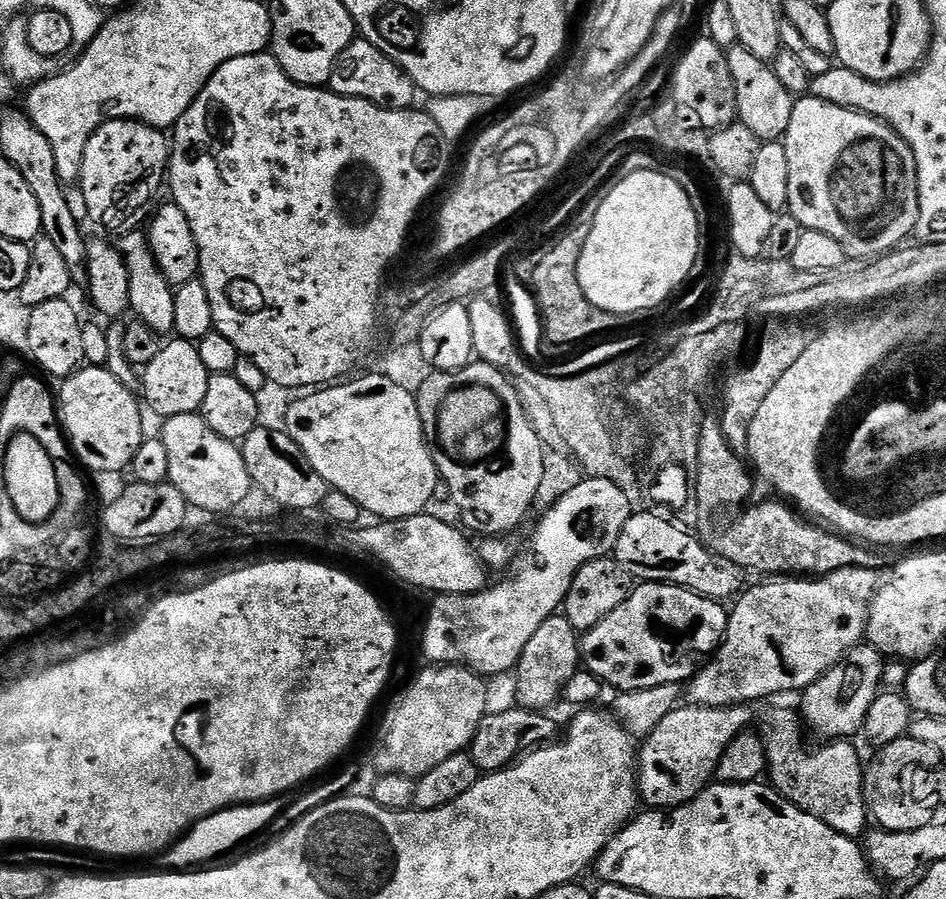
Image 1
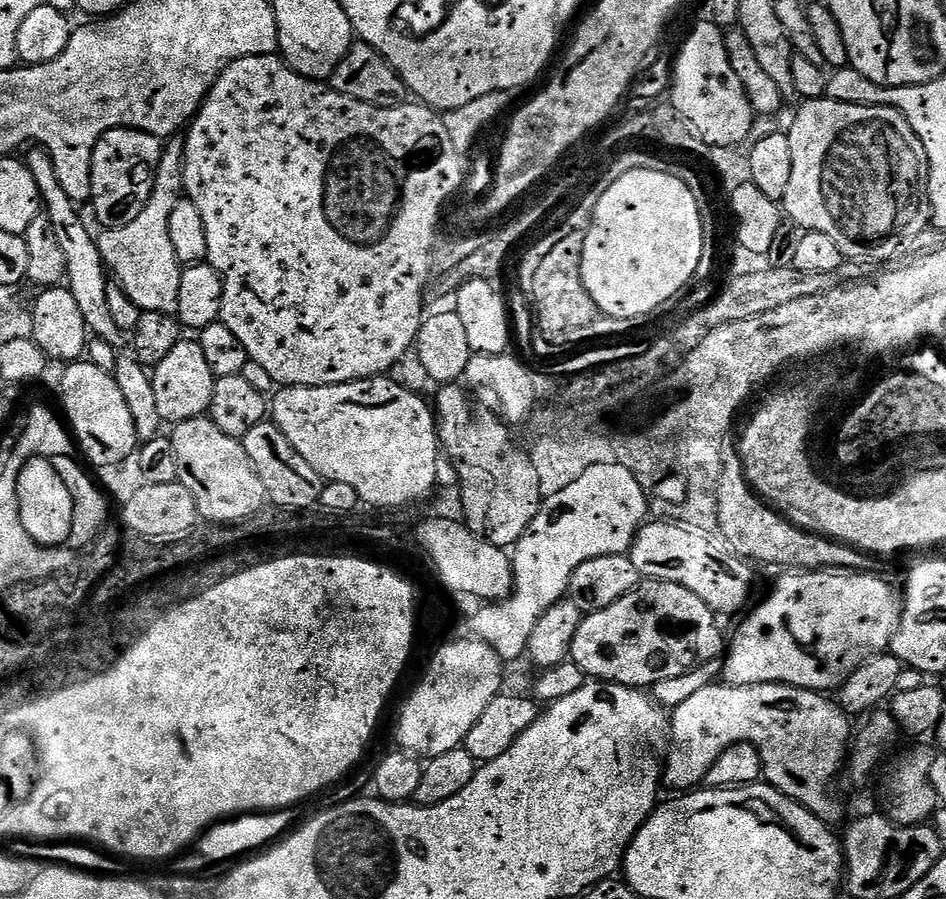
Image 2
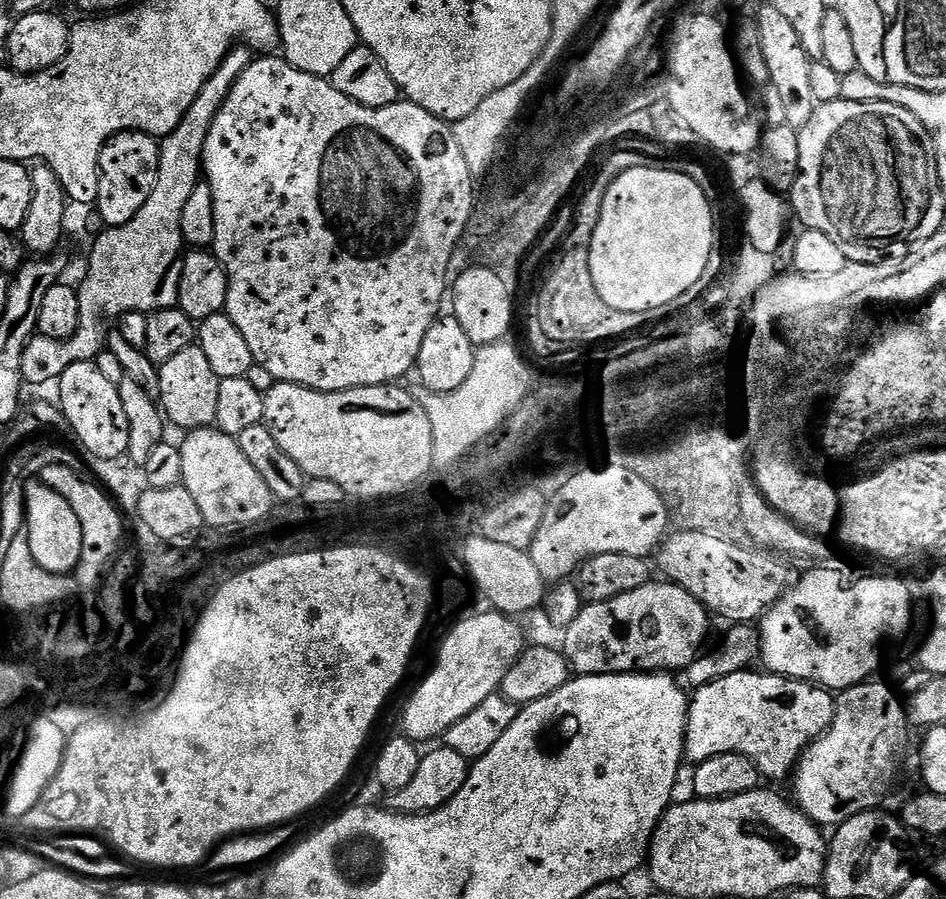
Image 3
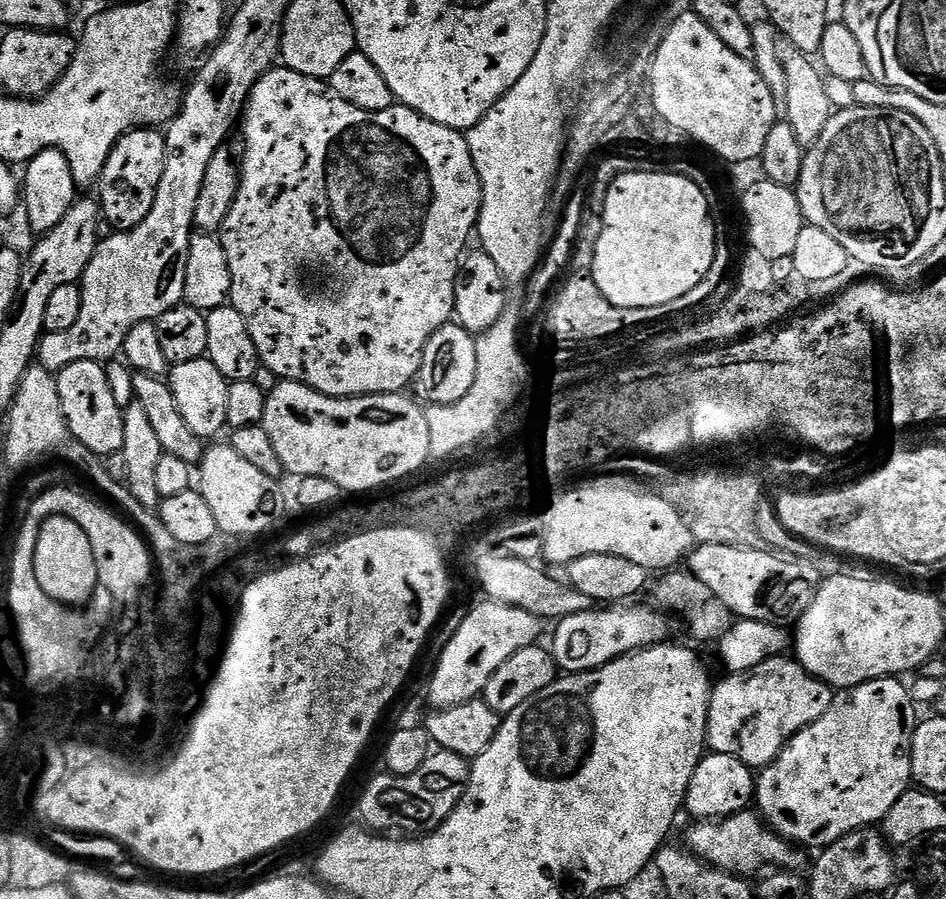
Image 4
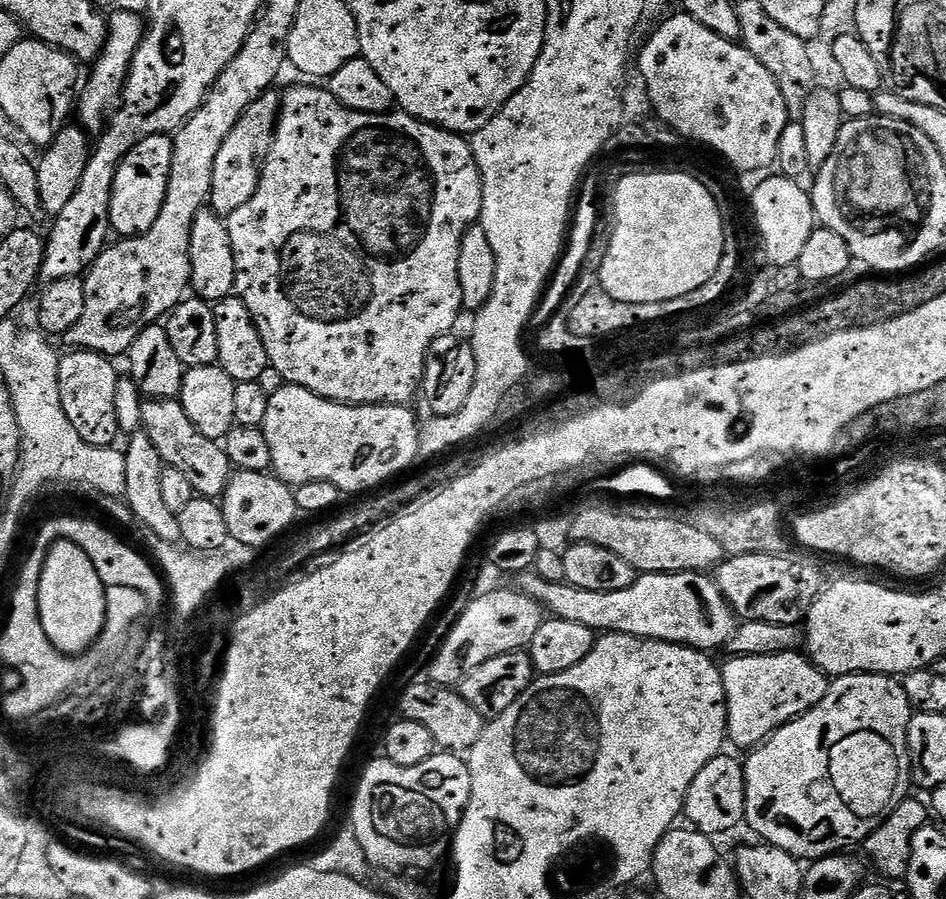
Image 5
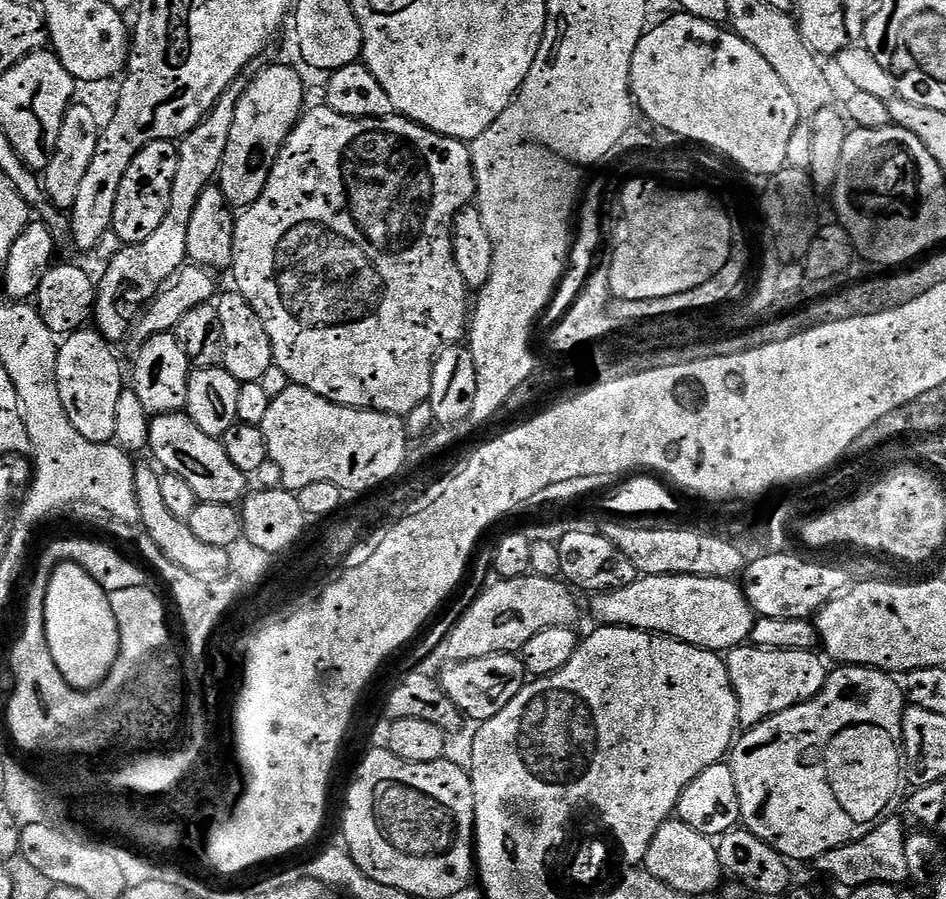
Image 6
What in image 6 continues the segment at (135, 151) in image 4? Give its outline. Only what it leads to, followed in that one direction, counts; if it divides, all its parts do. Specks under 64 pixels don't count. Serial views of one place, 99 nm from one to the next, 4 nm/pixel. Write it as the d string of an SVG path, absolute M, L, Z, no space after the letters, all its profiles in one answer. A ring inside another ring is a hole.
M159 140L150 142L130 162L126 174L122 178L122 186L118 186L118 202L114 202L114 218L112 231L116 233L121 245L146 242L154 230L166 218L166 210L170 206L170 190L174 186L174 170L178 170L179 147L173 141Z

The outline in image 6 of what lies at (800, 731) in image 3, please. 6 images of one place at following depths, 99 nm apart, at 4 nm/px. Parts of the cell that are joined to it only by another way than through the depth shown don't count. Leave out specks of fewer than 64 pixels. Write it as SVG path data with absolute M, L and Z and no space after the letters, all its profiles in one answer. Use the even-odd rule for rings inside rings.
M741 646L729 648L726 652L726 663L732 689L737 698L738 718L745 729L750 729L760 724L766 718L774 714L782 714L782 710L790 710L796 704L812 700L823 690L828 681L829 665L824 665L825 657L816 656L815 651L803 650L770 650L769 648L757 648L755 646Z

